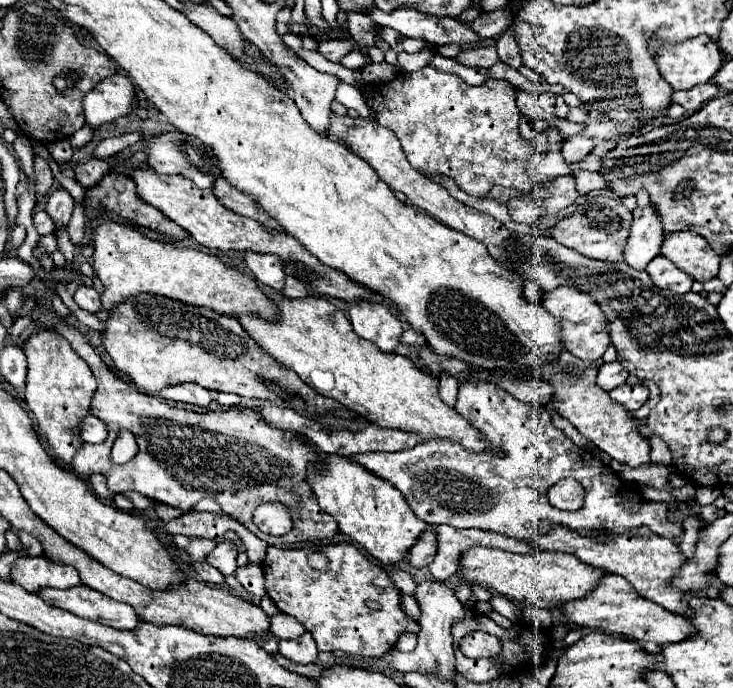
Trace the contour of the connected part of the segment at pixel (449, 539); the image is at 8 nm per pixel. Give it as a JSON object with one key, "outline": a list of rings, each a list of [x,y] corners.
{"outline":[[[436,525],[434,529],[438,533],[438,553],[430,565],[430,571],[436,581],[446,581],[450,575],[454,575],[460,569],[460,553],[476,545],[510,553],[538,553],[538,549],[534,549],[530,543],[502,537],[492,531],[454,529],[448,525]]]}

